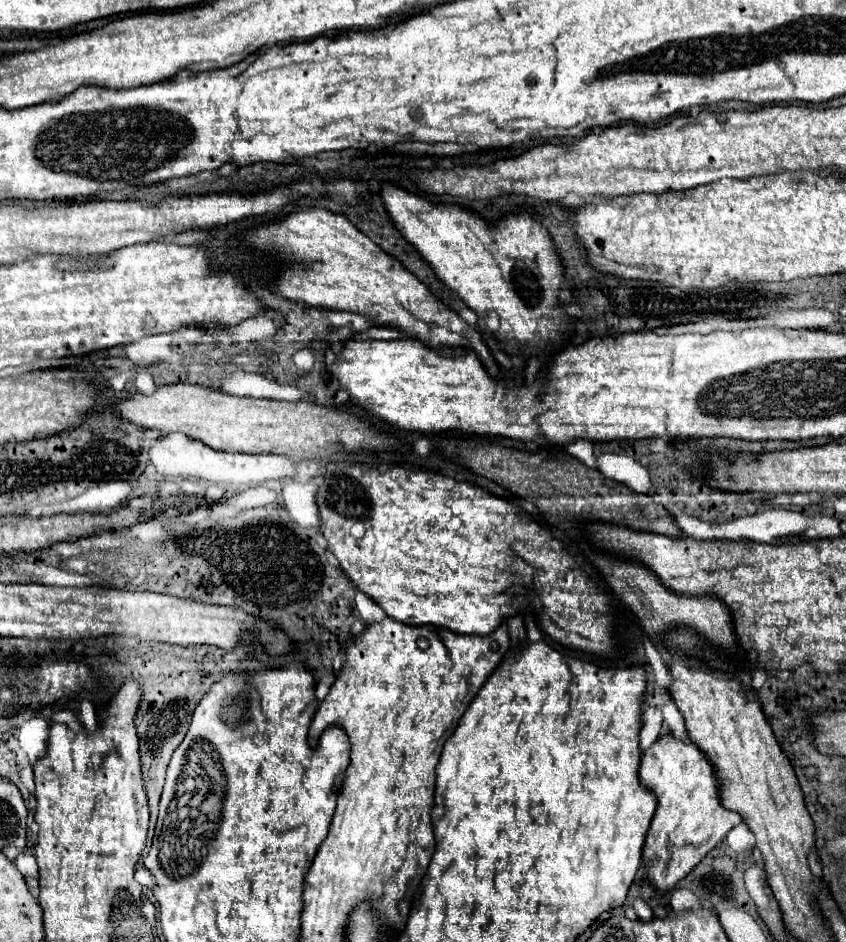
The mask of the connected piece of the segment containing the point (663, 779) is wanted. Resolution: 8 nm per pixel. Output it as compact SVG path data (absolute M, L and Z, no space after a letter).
M671 734L659 738L643 754L639 780L657 798L657 810L643 844L645 876L653 888L669 892L741 822L741 816L721 806L715 772L705 754L693 742L683 744Z

